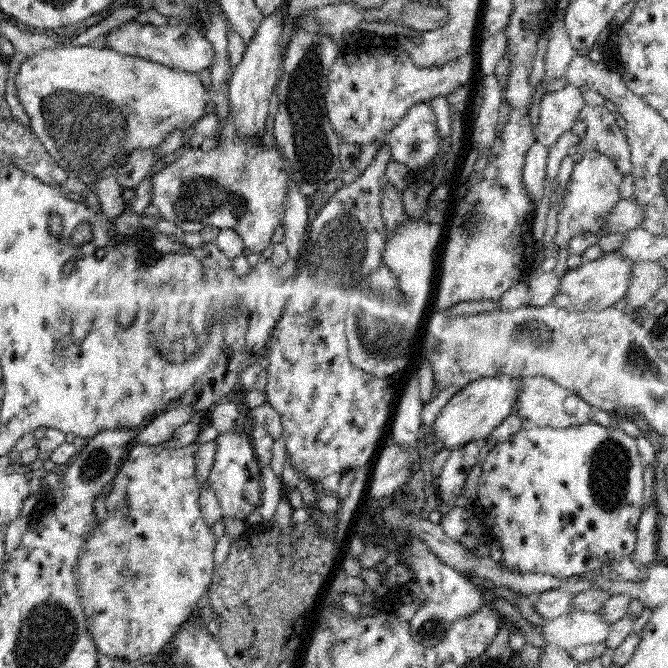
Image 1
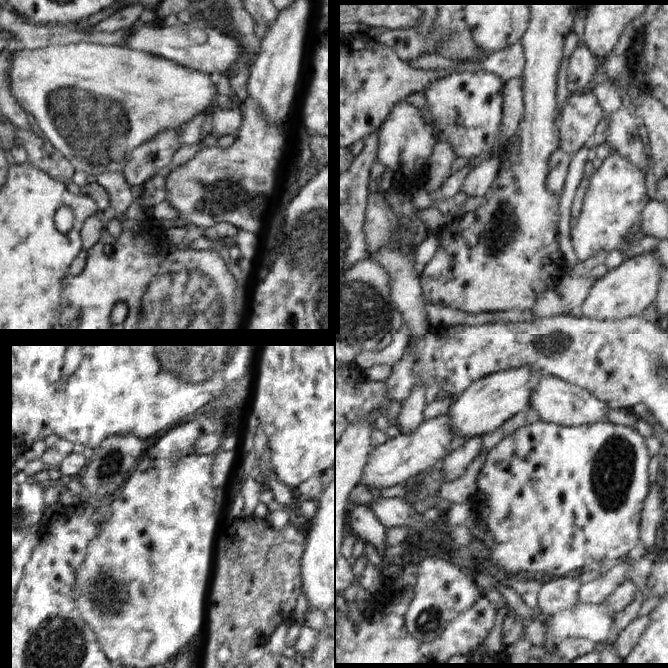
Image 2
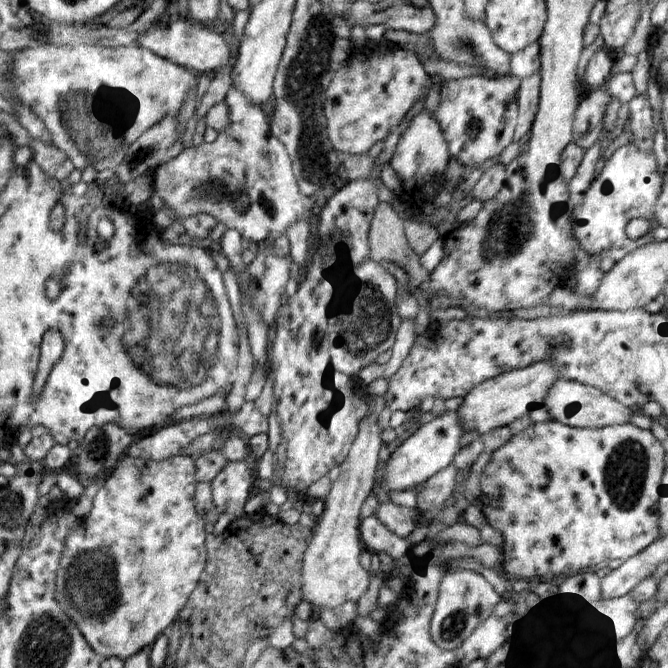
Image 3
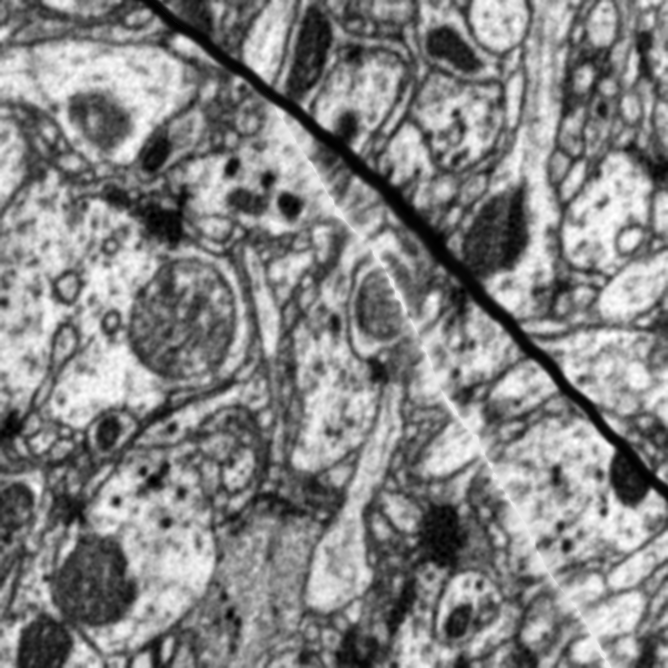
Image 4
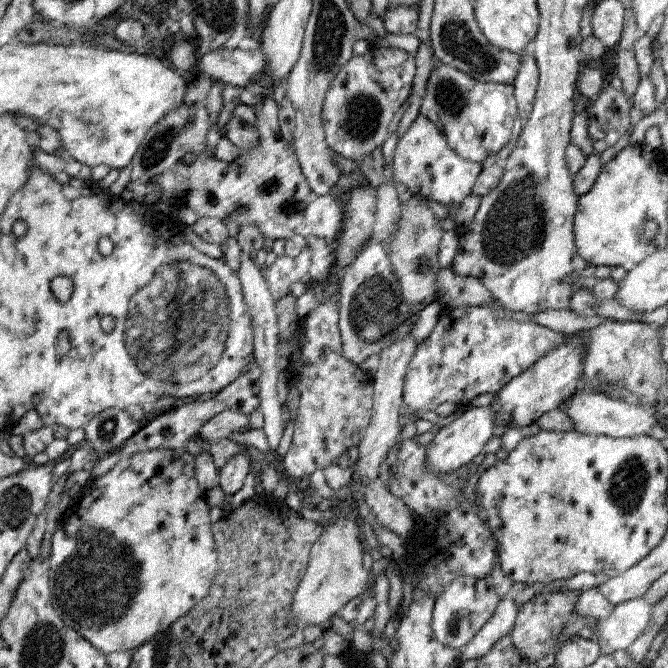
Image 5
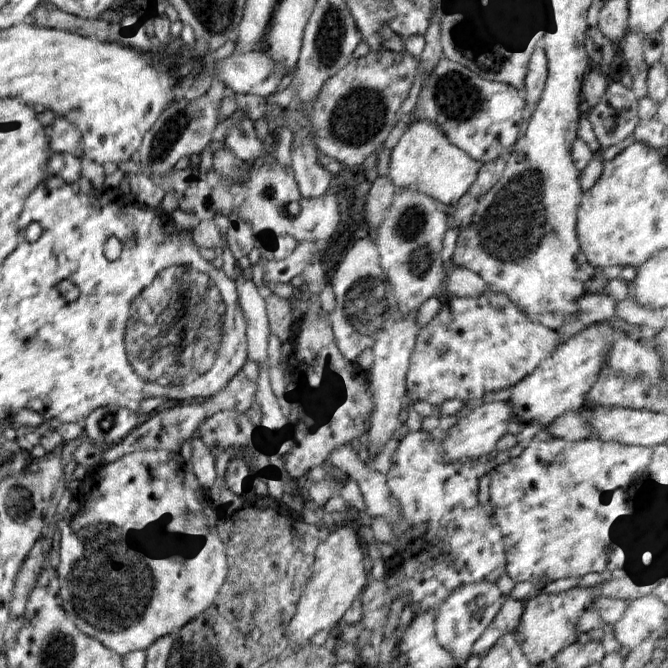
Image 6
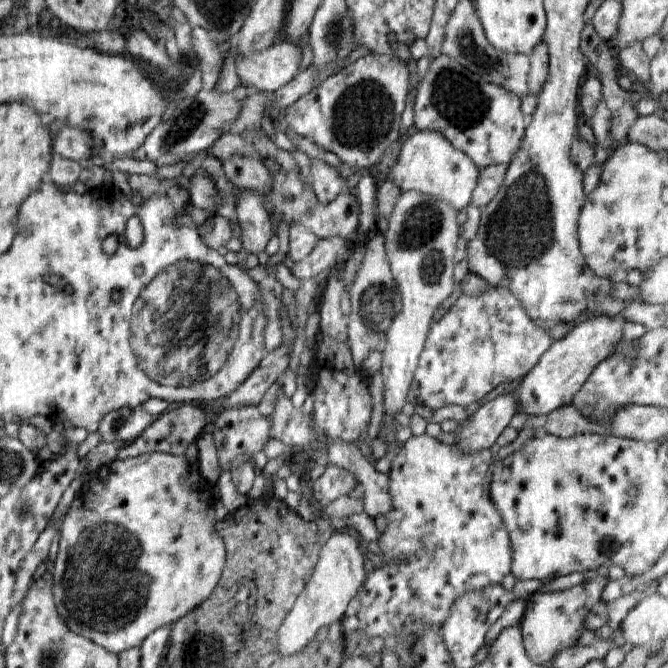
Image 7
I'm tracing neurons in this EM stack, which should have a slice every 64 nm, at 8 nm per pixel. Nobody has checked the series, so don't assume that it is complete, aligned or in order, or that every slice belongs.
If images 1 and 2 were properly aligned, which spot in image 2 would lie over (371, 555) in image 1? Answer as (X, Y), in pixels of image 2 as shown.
(367, 550)

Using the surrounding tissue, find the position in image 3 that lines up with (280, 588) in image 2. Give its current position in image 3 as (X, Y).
(283, 580)

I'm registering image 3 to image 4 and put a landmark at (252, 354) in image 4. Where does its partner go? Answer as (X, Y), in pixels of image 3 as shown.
(247, 374)

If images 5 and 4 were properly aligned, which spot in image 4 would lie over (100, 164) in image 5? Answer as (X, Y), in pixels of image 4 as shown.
(109, 160)

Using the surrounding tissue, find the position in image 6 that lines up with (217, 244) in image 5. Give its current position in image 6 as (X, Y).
(209, 249)

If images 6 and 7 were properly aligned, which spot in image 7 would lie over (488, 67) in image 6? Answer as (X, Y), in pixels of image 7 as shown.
(484, 69)

